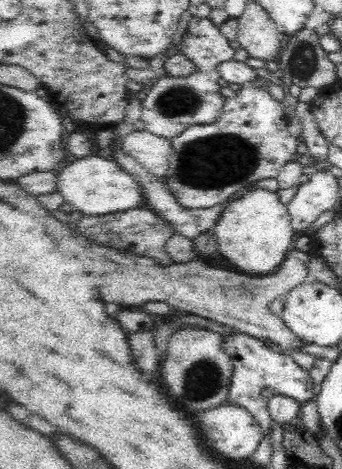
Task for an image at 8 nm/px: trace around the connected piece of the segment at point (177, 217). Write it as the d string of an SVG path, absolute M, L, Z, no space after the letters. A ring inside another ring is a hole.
M112 147L113 159L120 164L121 168L124 168L143 189L144 202L146 205L150 205L150 209L156 212L158 215L162 216L175 230L176 234L187 237L188 239L196 239L200 233L206 233L206 231L211 231L218 223L224 207L228 205L228 201L222 202L218 205L208 207L208 209L190 209L182 206L174 194L170 191L167 185L164 185L163 178L158 178L152 175L137 159L126 155L120 147Z

